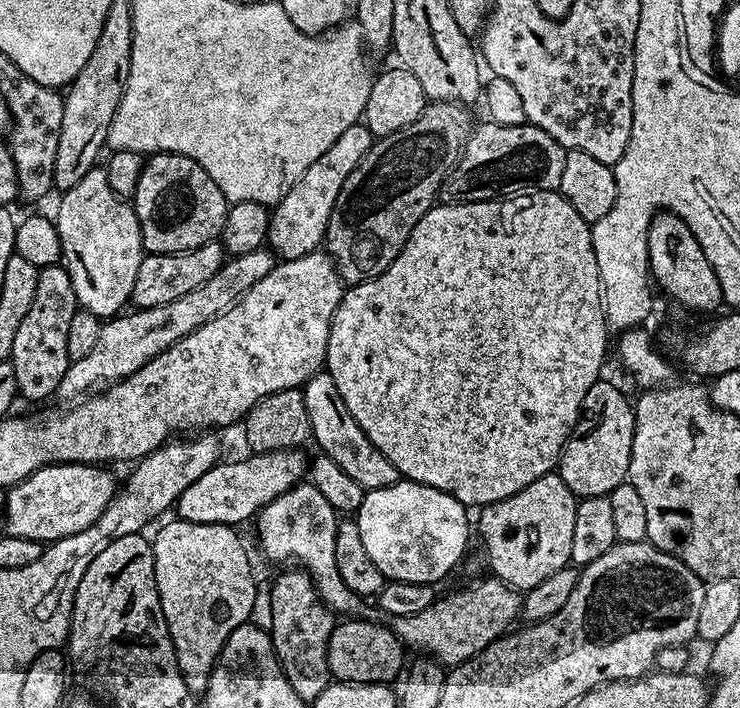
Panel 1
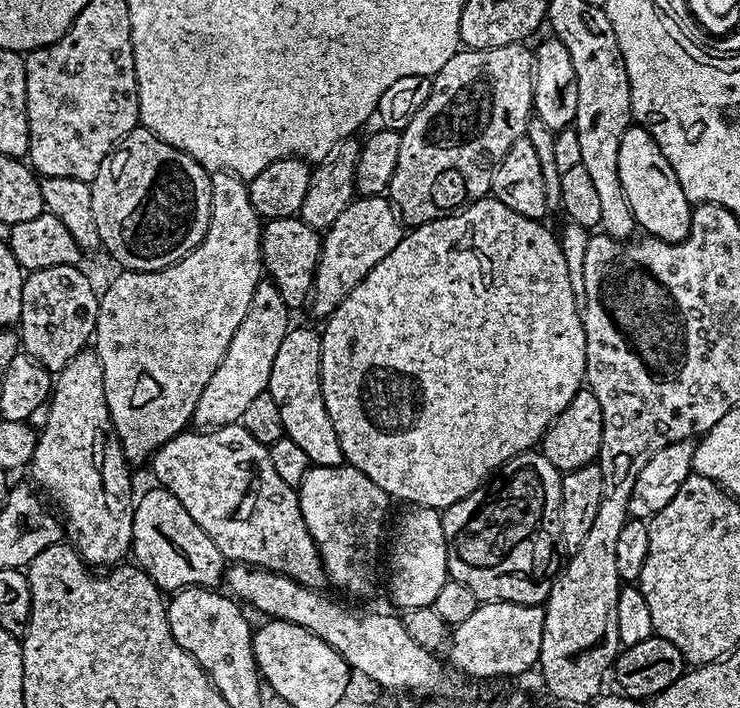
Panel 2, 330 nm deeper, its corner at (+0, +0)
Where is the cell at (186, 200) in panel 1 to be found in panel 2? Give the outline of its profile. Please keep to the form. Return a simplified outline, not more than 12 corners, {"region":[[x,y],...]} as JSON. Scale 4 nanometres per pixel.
{"region":[[138,126],[92,186],[103,251],[157,272],[202,242],[209,169]]}

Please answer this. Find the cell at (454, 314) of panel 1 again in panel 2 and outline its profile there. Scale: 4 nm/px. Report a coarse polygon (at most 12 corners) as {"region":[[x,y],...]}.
{"region":[[425,219],[320,337],[345,461],[454,506],[585,383],[564,248]]}

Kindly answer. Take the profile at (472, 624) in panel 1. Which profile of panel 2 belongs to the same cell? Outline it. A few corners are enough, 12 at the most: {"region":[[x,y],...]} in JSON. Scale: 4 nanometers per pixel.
{"region":[[239,422],[150,457],[225,561],[319,589],[324,562]]}

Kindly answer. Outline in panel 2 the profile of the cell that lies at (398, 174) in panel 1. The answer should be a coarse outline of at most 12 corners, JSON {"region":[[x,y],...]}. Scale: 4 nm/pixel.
{"region":[[461,50],[400,133],[409,225],[491,193],[534,52]]}

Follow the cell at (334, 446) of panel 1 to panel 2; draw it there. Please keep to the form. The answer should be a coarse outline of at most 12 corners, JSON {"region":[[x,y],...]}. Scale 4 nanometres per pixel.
{"region":[[289,327],[266,391],[309,465],[345,463],[320,385],[320,337]]}

